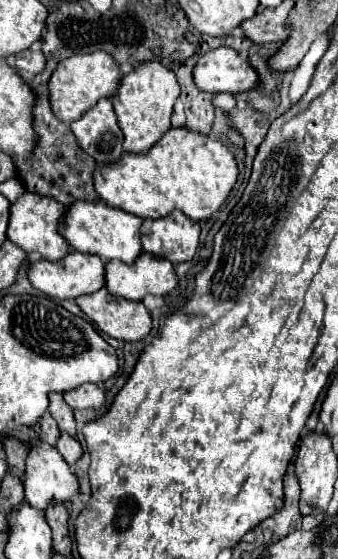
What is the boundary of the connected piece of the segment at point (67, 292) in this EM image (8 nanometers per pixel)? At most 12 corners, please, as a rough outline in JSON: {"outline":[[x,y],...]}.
{"outline":[[72,251],[30,263],[28,279],[56,299],[104,285],[104,263]]}

